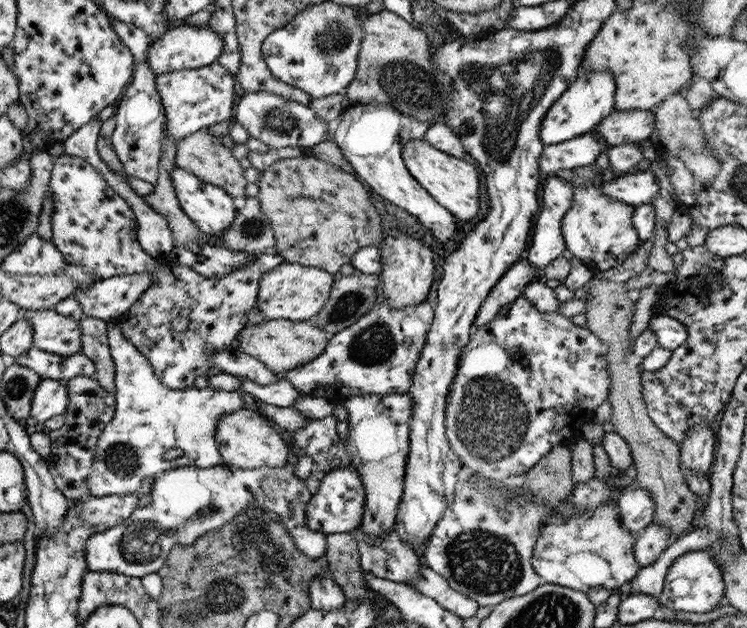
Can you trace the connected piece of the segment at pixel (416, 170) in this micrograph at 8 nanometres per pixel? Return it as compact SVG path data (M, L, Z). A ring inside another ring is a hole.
M424 139L411 140L403 144L401 157L407 167L409 174L433 197L433 200L440 204L446 212L449 212L456 221L469 222L478 213L479 196L479 172L473 164L462 159L453 158L445 152L433 148Z

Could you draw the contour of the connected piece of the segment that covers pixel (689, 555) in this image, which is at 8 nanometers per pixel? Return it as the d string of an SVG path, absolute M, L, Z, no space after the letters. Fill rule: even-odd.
M707 550L687 551L671 561L665 573L660 604L666 609L683 610L683 612L709 612L724 596L725 585L719 567L709 557Z

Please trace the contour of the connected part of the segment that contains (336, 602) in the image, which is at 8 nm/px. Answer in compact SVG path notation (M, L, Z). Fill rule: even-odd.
M315 575L309 581L310 608L333 611L345 601L341 587L329 575Z

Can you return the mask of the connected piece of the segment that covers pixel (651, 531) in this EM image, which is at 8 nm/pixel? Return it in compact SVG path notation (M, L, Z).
M649 523L634 536L633 557L642 567L649 566L674 539L667 527Z

